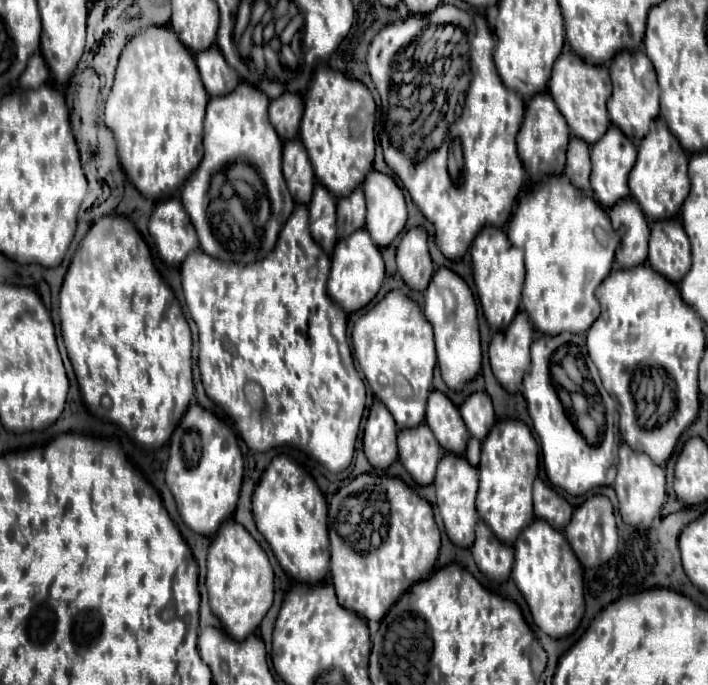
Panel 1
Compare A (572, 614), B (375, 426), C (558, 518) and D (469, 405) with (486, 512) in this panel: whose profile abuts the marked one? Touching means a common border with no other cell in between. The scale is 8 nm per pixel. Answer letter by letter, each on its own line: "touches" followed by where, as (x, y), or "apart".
A: touches (522, 530)
B: apart
C: touches (532, 497)
D: touches (490, 430)

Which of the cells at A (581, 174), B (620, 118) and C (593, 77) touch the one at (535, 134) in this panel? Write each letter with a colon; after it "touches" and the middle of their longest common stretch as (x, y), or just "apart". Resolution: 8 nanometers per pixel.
A: touches (565, 154)
B: apart
C: touches (559, 111)

